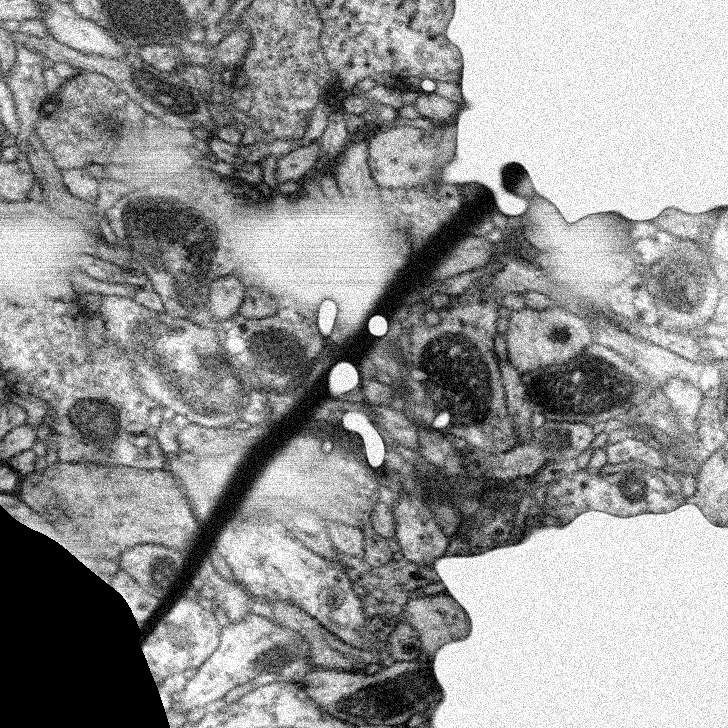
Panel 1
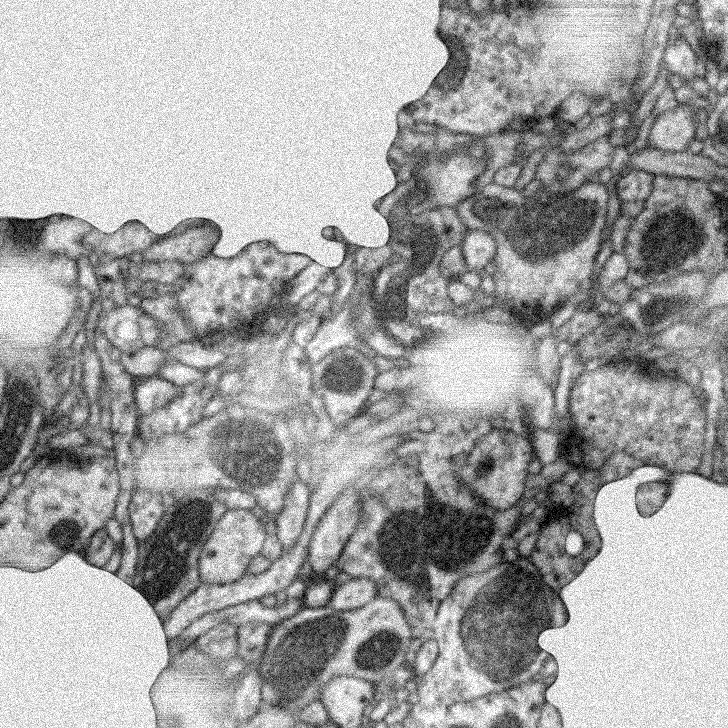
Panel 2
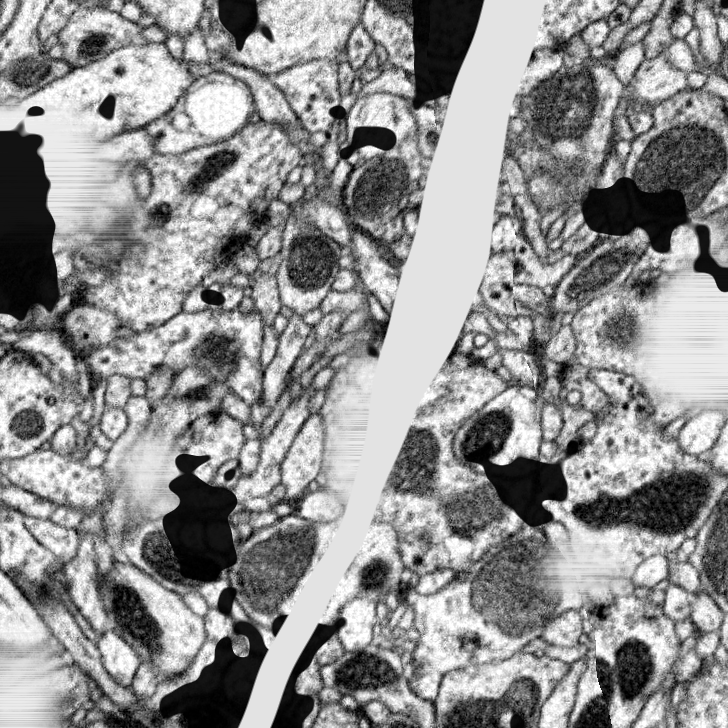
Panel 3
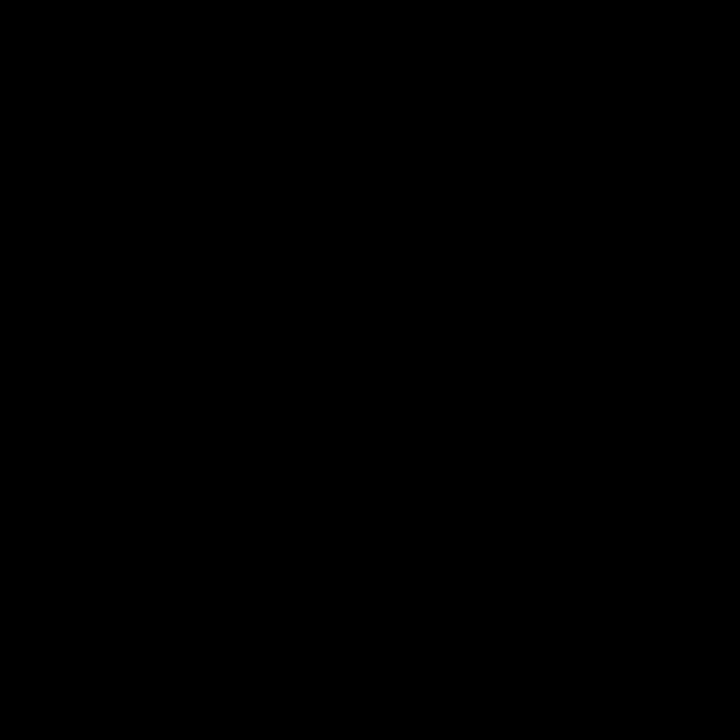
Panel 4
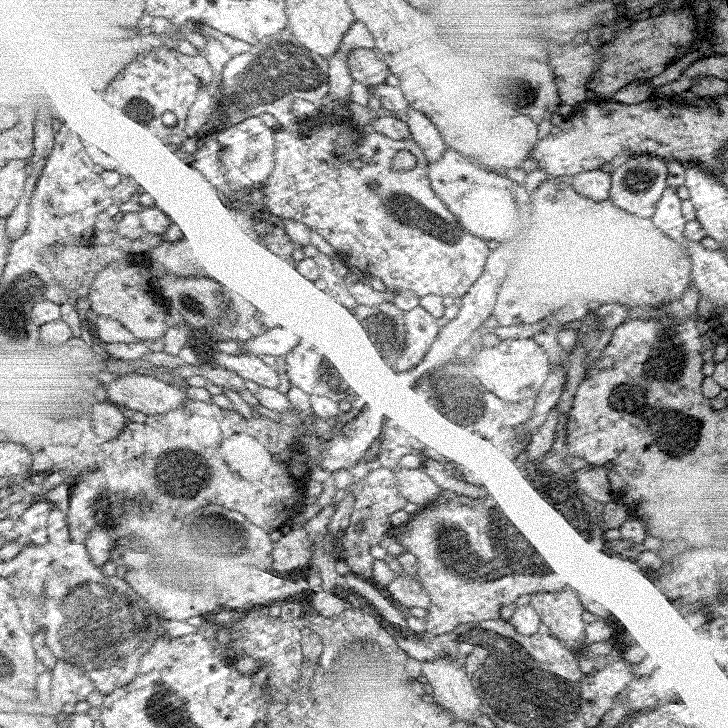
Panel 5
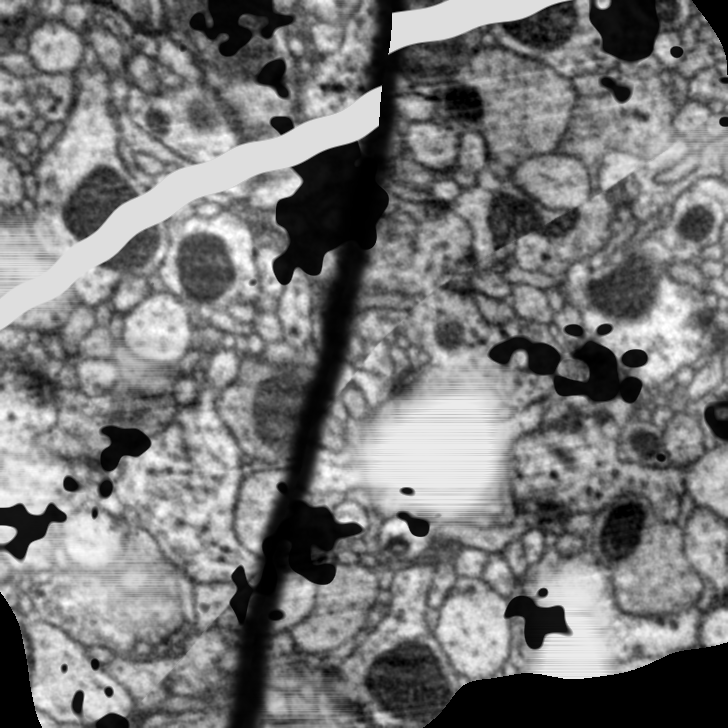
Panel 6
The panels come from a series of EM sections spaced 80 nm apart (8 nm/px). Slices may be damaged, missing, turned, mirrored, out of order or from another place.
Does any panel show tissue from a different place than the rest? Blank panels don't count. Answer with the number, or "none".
6

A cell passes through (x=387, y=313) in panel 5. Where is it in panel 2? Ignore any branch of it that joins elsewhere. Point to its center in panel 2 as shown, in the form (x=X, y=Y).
(x=346, y=377)

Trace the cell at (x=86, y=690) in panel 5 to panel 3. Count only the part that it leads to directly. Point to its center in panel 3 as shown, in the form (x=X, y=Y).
(x=565, y=633)

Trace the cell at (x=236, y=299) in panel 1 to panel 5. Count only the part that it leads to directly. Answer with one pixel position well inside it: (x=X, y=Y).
(x=415, y=485)

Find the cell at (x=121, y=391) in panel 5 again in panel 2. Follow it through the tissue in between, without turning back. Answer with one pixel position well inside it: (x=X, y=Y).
(x=336, y=527)

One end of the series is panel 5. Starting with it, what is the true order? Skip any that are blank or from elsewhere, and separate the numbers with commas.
5, 3, 2, 1

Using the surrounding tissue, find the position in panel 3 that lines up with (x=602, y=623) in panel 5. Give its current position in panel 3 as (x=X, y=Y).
(x=656, y=49)

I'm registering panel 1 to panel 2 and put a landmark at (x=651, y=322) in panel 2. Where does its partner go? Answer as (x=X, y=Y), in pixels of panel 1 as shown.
(x=194, y=101)

